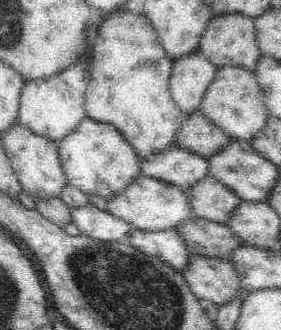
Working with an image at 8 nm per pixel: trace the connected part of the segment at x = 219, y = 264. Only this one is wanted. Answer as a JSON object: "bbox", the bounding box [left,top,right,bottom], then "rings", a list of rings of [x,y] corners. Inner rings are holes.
{"bbox":[184,255,246,307],"rings":[[[191,255],[184,278],[197,299],[211,301],[218,307],[246,297],[229,258]]]}

